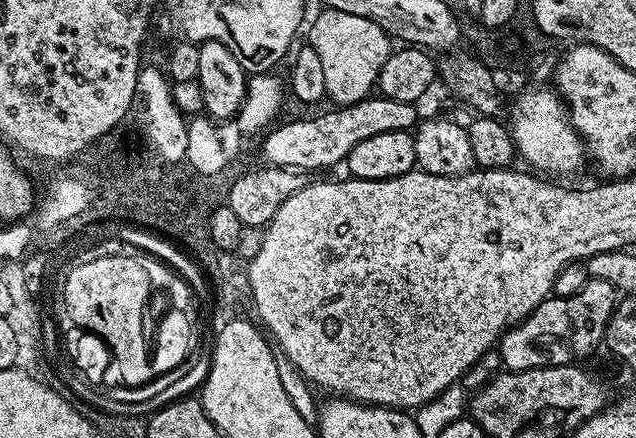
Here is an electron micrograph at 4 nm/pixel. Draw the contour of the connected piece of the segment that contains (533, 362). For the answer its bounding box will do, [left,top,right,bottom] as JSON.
[499,277,619,371]

